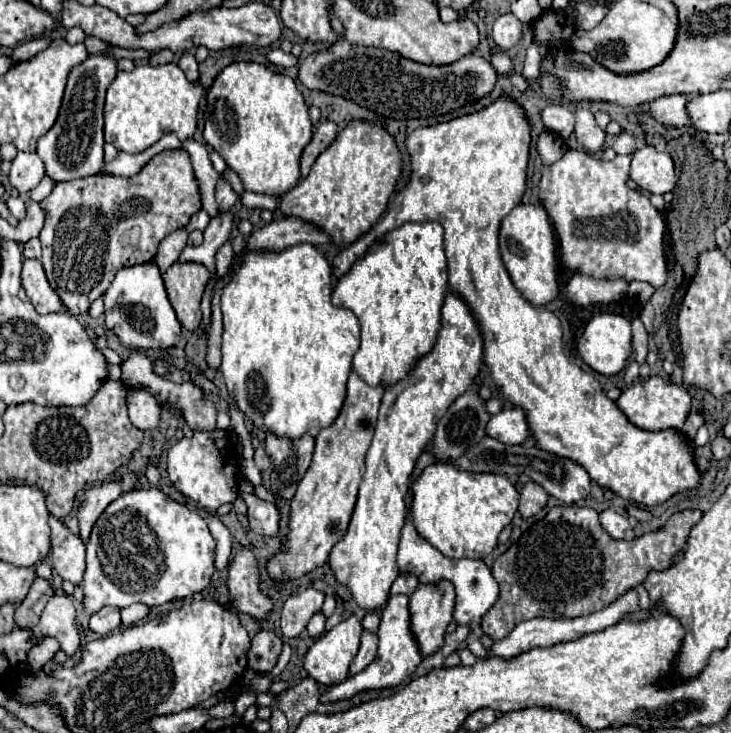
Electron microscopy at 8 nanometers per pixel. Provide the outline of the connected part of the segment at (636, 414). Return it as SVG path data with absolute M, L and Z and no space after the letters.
M649 377L641 383L631 385L621 393L621 397L615 401L617 407L627 415L627 419L645 431L661 431L661 429L681 429L689 409L691 409L691 395L683 385L667 383L661 377Z

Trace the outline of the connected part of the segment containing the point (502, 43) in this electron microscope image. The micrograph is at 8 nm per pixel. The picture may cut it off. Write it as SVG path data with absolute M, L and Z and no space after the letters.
M511 13L497 17L495 23L493 23L495 45L499 49L513 47L519 41L519 37L521 37L521 27L523 27L523 23L515 15L511 15Z

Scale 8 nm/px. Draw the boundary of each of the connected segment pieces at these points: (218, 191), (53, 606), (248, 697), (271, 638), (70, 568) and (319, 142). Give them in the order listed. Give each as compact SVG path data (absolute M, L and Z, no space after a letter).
M219 179L215 187L215 199L217 199L219 211L229 211L237 201L237 193L231 189L231 185L225 179Z
M57 591L49 599L47 607L43 609L39 623L31 629L31 635L35 639L53 635L61 643L61 649L65 651L65 655L73 657L81 647L81 637L75 623L73 599L63 591Z
M243 691L237 699L235 699L235 713L241 717L253 703L255 703L257 695L253 691Z
M259 631L251 639L249 669L259 673L271 671L281 655L281 649L283 649L283 641L273 631Z
M53 515L49 517L49 527L53 547L53 569L65 581L79 585L85 573L85 543Z
M323 121L317 131L313 133L313 139L309 141L309 145L305 147L303 155L301 155L301 175L305 177L311 169L311 165L315 163L315 159L319 157L321 151L325 151L337 137L337 125L333 121Z

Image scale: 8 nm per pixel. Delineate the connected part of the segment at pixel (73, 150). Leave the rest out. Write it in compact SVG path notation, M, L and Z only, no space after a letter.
M89 55L77 65L67 81L63 103L55 125L39 139L37 153L45 163L45 173L53 181L71 181L95 175L103 169L103 105L105 91L117 75L117 63L107 55Z

